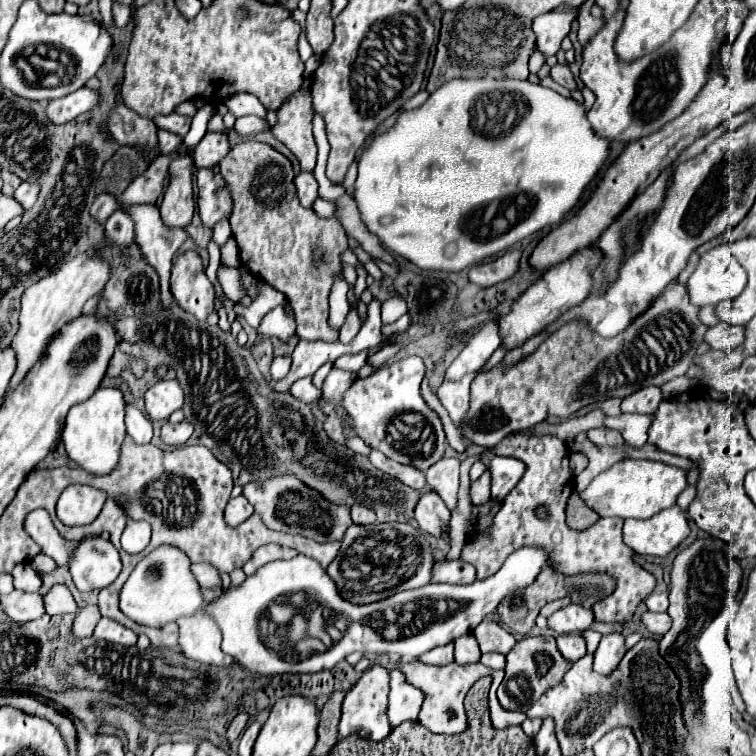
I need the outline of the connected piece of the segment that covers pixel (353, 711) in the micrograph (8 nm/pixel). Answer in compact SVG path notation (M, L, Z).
M376 664L368 668L360 676L356 686L346 694L342 704L342 718L338 724L338 740L352 734L358 734L360 738L366 738L372 742L384 740L390 734L390 724L388 724L388 718L384 716L386 708L388 708L388 672Z

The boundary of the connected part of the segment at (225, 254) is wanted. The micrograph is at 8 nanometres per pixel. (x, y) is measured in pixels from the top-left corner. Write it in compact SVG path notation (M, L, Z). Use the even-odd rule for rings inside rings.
M230 236L226 244L220 246L220 254L222 254L222 262L228 264L228 266L234 266L234 268L240 268L242 262L240 262L240 254L238 254L238 246L236 246L236 240Z

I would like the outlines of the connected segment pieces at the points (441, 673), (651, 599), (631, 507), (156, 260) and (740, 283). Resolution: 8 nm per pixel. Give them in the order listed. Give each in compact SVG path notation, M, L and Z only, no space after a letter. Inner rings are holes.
M414 659L409 663L400 665L398 668L408 668L408 676L406 682L420 688L424 692L424 702L420 706L420 714L418 714L418 722L424 724L426 730L434 732L434 734L444 734L444 736L452 736L454 734L464 732L468 722L466 722L466 712L464 709L464 696L470 690L470 686L482 678L482 676L492 676L492 684L490 692L497 692L498 686L504 678L504 670L494 670L486 668L484 664L476 662L476 664L466 664L460 666L456 662L448 664L448 666L426 665L418 659ZM428 668L428 674L426 674ZM448 710L454 710L454 718L448 716Z
M650 594L646 598L646 606L650 612L666 612L668 608L668 594Z
M624 460L614 464L606 472L598 474L586 490L580 492L584 504L594 510L598 516L618 516L622 520L636 518L646 520L656 512L676 504L676 496L686 488L686 472L668 464L652 460Z
M140 204L140 206L132 206L132 208L126 208L124 212L128 212L132 218L134 218L134 224L136 224L136 244L142 248L142 254L146 258L146 262L158 272L160 276L160 308L170 308L174 304L174 298L170 294L170 286L168 286L168 280L170 280L170 268L172 268L172 258L174 258L174 252L182 246L182 242L188 238L184 230L180 228L168 228L162 218L160 218L160 212L158 212L158 206L156 204Z
M720 244L700 256L700 262L686 282L694 306L734 300L746 286L746 272L730 254L728 244Z

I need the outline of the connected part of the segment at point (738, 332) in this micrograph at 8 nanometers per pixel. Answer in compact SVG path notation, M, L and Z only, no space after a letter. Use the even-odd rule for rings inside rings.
M718 322L716 326L708 328L704 340L710 346L710 350L736 348L740 340L744 340L744 326L732 326L732 324Z

